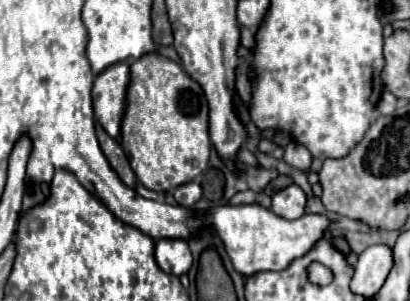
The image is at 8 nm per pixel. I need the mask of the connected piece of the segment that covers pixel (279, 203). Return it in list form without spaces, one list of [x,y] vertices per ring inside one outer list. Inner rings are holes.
[[[292,184],[272,196],[272,212],[282,218],[288,218],[288,220],[300,218],[304,214],[304,208],[306,208],[306,194],[296,184]]]

